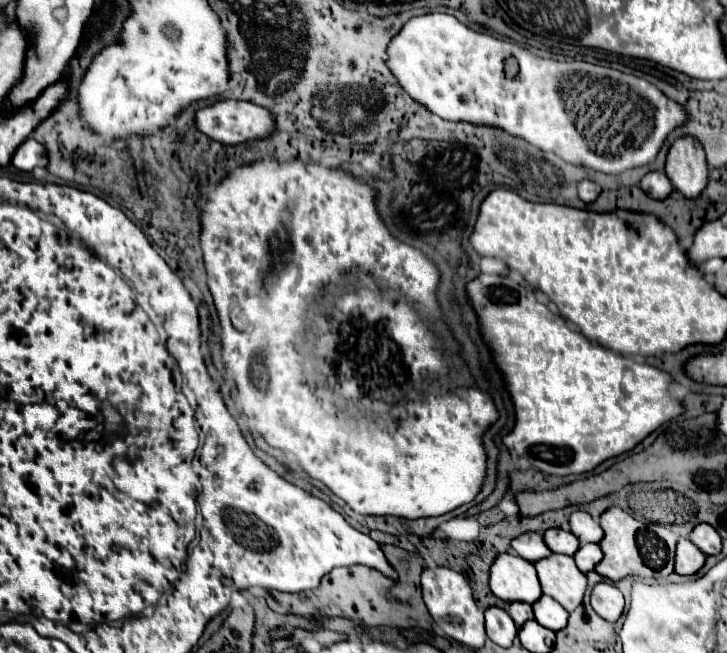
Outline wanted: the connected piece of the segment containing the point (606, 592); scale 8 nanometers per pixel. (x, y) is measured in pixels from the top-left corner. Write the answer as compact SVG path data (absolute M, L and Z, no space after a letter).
M601 581L591 591L591 605L605 621L617 621L625 609L621 591L607 581Z

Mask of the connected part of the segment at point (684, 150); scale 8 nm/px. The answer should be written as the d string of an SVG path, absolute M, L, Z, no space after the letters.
M693 137L677 139L667 155L665 173L671 179L673 187L681 191L685 197L695 199L707 185L709 169L705 161L705 153L701 151L701 143Z

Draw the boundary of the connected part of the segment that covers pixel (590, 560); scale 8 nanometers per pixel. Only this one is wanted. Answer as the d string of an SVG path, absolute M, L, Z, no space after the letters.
M599 543L581 545L579 551L575 553L575 563L583 573L589 573L601 559L603 559L603 551L601 551Z

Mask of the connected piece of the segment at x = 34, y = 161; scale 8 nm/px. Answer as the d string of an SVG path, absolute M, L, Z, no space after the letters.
M25 139L17 151L11 157L13 167L17 167L19 171L33 171L33 167L47 165L47 157L45 157L45 149L41 147L41 143L37 143L35 139Z

